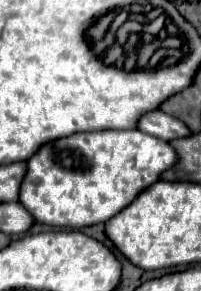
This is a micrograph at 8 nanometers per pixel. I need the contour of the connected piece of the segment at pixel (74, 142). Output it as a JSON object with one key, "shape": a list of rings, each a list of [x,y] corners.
{"shape":[[[92,131],[76,133],[72,137],[58,139],[44,145],[32,159],[28,159],[28,173],[20,189],[20,203],[34,215],[38,223],[54,227],[72,227],[82,229],[98,223],[106,223],[128,207],[144,189],[160,181],[160,175],[176,165],[176,149],[158,137],[134,131]]]}

